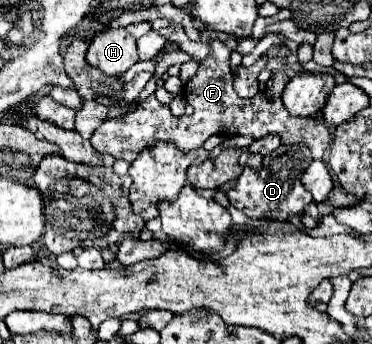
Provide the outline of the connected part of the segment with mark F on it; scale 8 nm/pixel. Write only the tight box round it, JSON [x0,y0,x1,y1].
[91,39,331,161]

